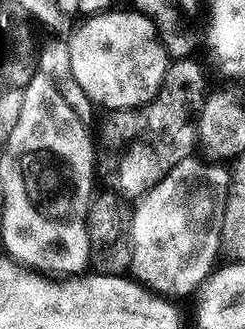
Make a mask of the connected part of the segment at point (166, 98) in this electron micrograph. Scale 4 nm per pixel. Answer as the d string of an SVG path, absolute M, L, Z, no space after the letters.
M193 57L169 62L164 85L155 99L144 107L113 111L107 117L112 126L112 151L116 154L116 172L111 186L129 201L145 195L178 161L189 158L198 147L197 116L208 98L210 86L204 67Z

